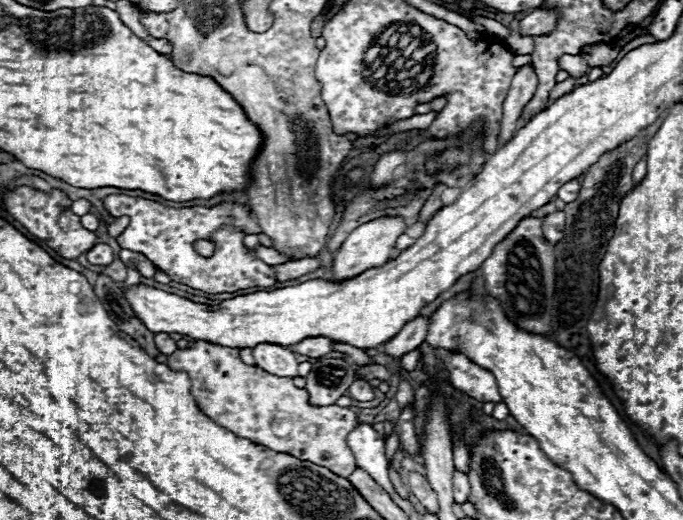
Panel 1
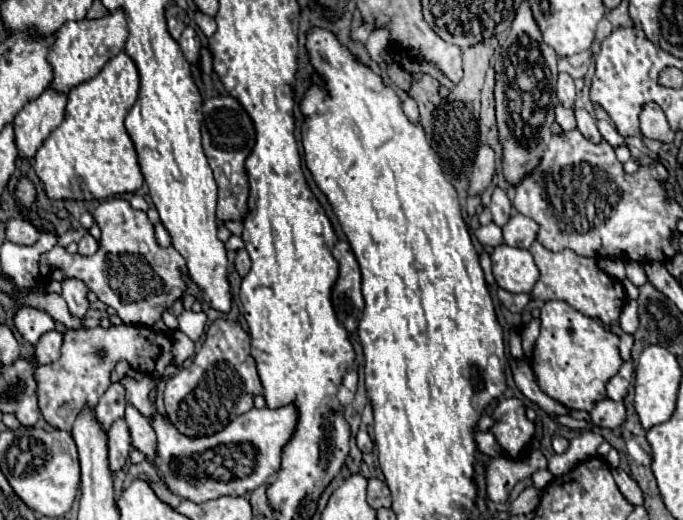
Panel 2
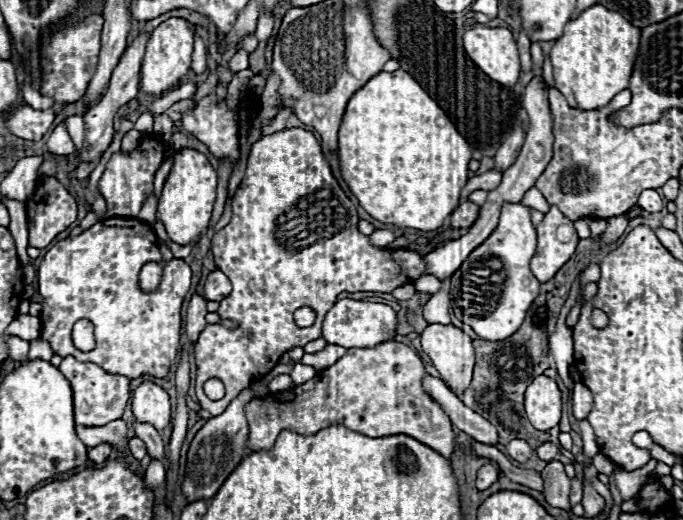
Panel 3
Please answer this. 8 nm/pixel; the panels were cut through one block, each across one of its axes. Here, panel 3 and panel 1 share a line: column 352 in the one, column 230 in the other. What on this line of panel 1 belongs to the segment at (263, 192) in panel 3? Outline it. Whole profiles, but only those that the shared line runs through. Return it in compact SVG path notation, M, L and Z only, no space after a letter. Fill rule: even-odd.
M112 194L104 200L106 210L114 216L130 216L128 228L116 238L122 248L144 254L160 272L168 274L170 280L186 284L190 288L222 294L222 292L238 292L242 288L262 286L268 288L276 282L274 270L262 260L254 258L246 252L242 244L244 234L260 234L258 222L254 220L250 208L238 204L220 204L214 208L168 208L152 200L132 198L124 194ZM198 238L210 238L216 242L216 252L210 258L202 258L194 250L194 242Z

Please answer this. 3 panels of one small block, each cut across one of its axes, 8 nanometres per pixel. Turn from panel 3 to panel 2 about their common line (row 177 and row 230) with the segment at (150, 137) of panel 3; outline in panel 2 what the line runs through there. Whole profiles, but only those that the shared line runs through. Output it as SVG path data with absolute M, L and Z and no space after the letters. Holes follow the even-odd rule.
M106 200L92 212L92 216L102 230L98 252L94 256L82 256L78 252L70 254L62 246L54 246L40 258L44 278L78 278L86 282L98 300L112 306L126 324L150 326L162 320L162 312L170 310L170 306L180 300L188 288L188 268L182 254L176 248L162 248L156 242L154 226L150 224L146 212L134 210L126 200ZM140 242L148 244L148 254L138 252Z

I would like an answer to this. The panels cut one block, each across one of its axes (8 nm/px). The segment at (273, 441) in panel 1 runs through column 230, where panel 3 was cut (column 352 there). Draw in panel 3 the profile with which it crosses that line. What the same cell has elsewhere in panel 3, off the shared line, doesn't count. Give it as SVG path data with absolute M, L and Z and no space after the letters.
M384 342L374 348L350 348L334 366L320 370L312 380L294 386L284 392L268 394L264 398L256 398L246 406L246 418L250 424L250 436L248 436L248 448L252 452L260 450L272 450L278 434L282 430L292 430L298 434L316 434L322 428L328 428L332 424L342 424L352 432L360 432L370 438L382 438L382 436L396 436L406 434L416 438L418 442L430 446L444 458L450 458L454 452L454 430L448 420L448 416L442 412L442 408L422 390L422 378L426 370L420 360L420 356L406 344L400 342Z

